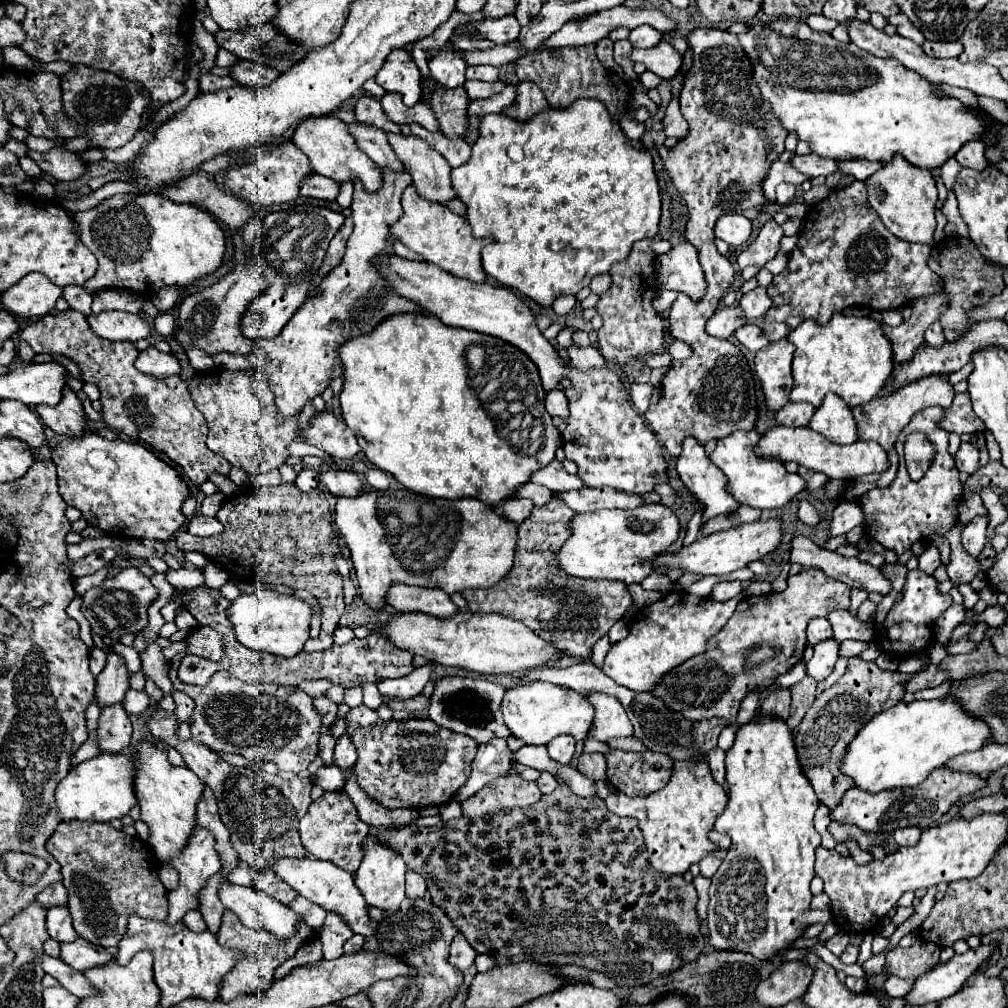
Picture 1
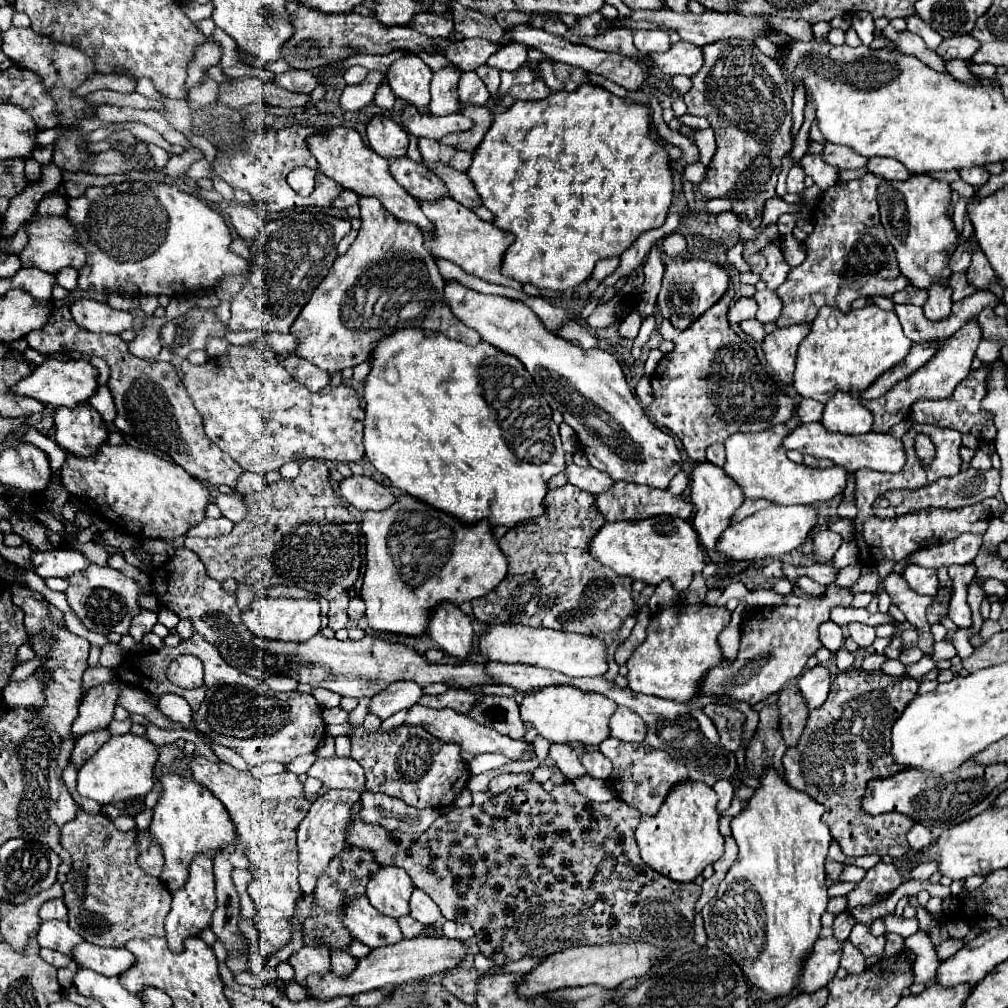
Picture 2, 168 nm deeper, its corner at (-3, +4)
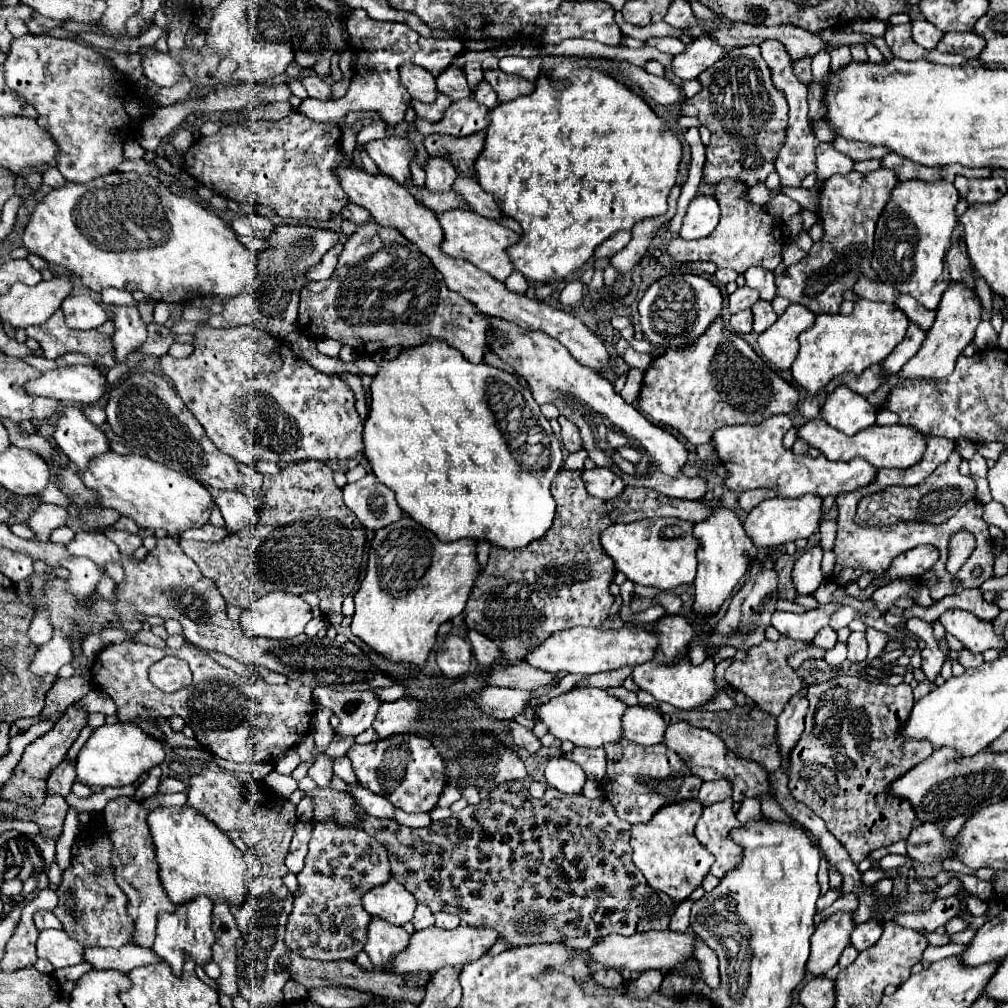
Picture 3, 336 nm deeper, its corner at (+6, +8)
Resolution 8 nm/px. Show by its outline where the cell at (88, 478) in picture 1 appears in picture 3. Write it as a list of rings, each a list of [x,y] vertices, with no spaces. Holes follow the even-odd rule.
[[[109,450],[101,454],[101,458],[93,458],[89,466],[85,470],[79,470],[77,474],[89,490],[99,494],[99,506],[117,510],[121,516],[135,520],[139,528],[161,528],[167,534],[175,536],[187,528],[199,528],[209,522],[213,498],[207,488],[191,476],[157,464],[143,454],[123,456]]]

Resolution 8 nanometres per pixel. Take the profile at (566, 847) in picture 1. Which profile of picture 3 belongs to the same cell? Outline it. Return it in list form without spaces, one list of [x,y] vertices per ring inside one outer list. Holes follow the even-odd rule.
[[[513,780],[489,790],[489,798],[479,804],[469,804],[465,810],[445,820],[411,830],[407,826],[397,826],[395,820],[377,820],[373,816],[359,818],[355,814],[355,802],[347,792],[317,788],[311,796],[315,798],[315,820],[333,820],[337,826],[361,826],[361,830],[377,838],[389,852],[393,878],[421,904],[429,906],[431,912],[457,914],[463,926],[493,928],[499,932],[497,940],[505,942],[509,948],[565,942],[577,936],[599,938],[613,932],[637,934],[647,930],[669,930],[675,902],[651,890],[645,876],[633,864],[633,850],[629,846],[631,824],[617,818],[607,798],[589,800],[583,794],[567,796],[557,788],[547,788],[545,796],[537,800],[529,796],[521,780]]]

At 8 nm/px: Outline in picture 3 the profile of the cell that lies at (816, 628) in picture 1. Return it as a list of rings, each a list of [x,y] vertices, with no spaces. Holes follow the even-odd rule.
[[[825,626],[821,628],[817,634],[815,634],[815,640],[813,640],[815,646],[823,648],[823,650],[829,650],[837,644],[837,632],[831,628],[831,626]]]

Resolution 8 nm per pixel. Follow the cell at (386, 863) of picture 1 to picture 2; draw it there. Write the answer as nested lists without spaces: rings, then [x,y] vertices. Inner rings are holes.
[[[380,866],[378,874],[370,878],[366,886],[366,896],[370,904],[386,916],[402,918],[410,914],[410,896],[412,896],[410,876],[396,866]]]

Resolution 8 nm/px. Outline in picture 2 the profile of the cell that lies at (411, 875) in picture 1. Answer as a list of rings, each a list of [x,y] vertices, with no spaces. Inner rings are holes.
[[[418,888],[414,890],[414,894],[410,898],[410,910],[412,910],[410,916],[424,926],[434,926],[442,918],[438,906],[430,900],[428,894],[422,894],[422,890],[418,890]]]

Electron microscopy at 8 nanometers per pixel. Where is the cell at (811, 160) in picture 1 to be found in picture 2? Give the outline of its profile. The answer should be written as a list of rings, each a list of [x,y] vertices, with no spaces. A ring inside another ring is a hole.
[[[826,144],[822,156],[828,164],[838,166],[842,170],[862,168],[862,166],[868,164],[868,158],[862,158],[860,154],[854,154],[854,150],[850,150],[848,146],[842,146],[842,144]]]

